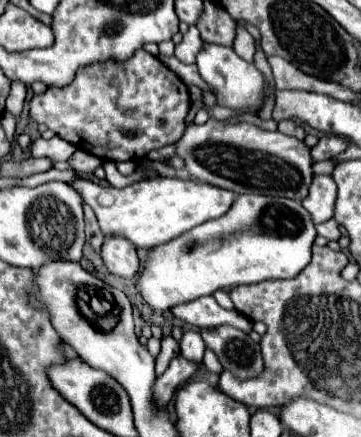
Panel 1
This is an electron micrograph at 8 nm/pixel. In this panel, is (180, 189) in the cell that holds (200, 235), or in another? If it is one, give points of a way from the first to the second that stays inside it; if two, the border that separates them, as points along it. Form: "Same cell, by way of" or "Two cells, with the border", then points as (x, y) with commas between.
Two cells, with the border (172, 240), (188, 232), (188, 229), (195, 228), (196, 225), (204, 224), (209, 220), (222, 216)

